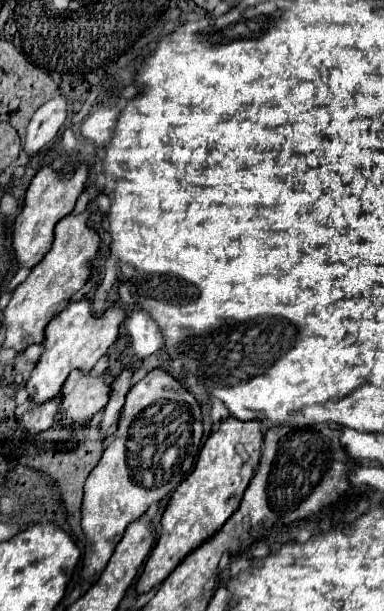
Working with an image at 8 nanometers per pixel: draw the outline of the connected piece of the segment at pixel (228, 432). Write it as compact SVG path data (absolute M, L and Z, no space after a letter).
M234 416L220 422L218 430L208 436L204 442L204 448L198 456L198 462L192 470L192 474L176 488L172 494L164 516L162 516L162 534L144 564L144 570L140 574L138 592L148 592L154 584L168 578L168 574L206 538L210 538L222 524L238 510L244 490L248 488L254 470L260 462L264 434L262 428L258 428L256 420L242 422Z

